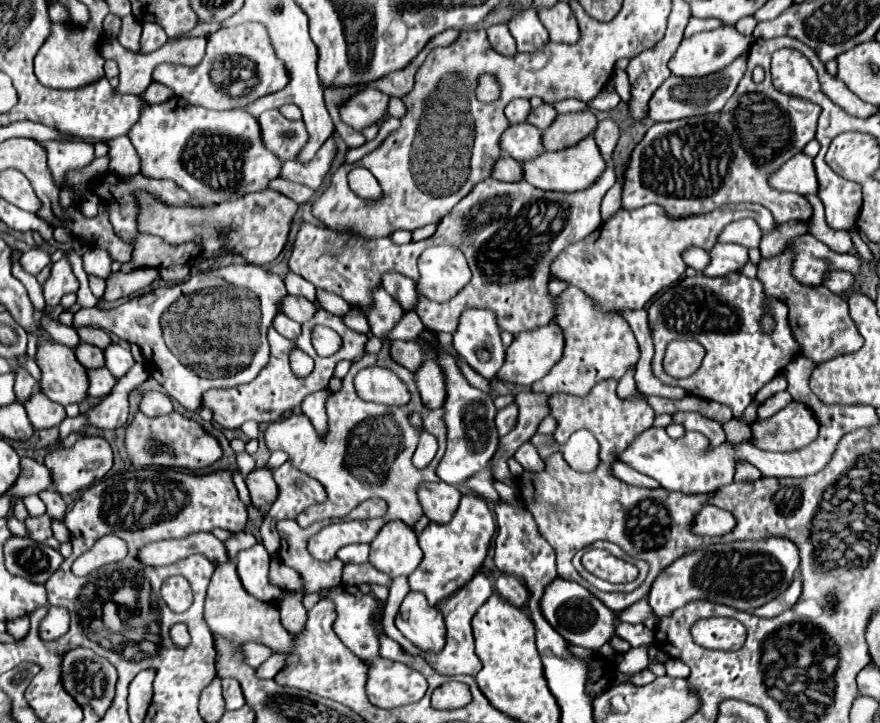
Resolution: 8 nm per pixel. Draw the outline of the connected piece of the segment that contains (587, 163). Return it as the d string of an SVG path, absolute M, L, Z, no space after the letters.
M588 135L588 139L582 139L576 147L568 147L564 151L544 151L544 155L538 155L536 159L528 163L520 163L520 165L524 171L524 181L528 181L530 185L538 189L564 191L564 193L582 191L590 187L600 177L600 173L606 169L606 163L596 147L594 135Z

